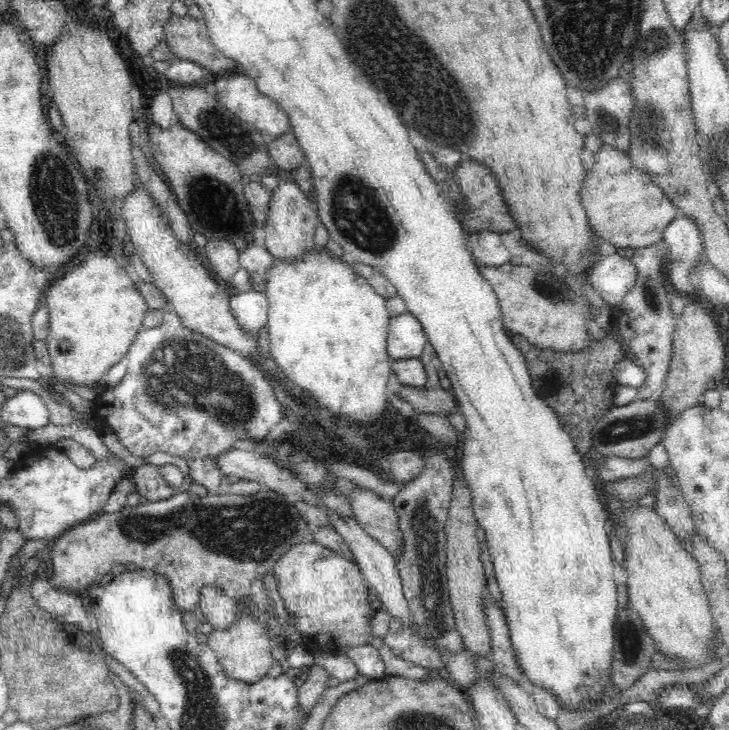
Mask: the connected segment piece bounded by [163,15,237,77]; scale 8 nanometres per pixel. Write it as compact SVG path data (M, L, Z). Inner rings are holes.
M172 15L163 26L163 34L175 59L196 63L214 77L236 68L235 61L214 48L203 17Z

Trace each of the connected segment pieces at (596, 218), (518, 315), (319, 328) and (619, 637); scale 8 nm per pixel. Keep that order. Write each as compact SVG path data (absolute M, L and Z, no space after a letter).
M602 144L596 152L582 180L582 203L586 211L587 224L595 238L608 240L622 252L628 253L636 248L646 248L663 240L665 228L678 216L676 206L664 195L662 188L654 184L648 173L636 168L628 151L616 150L609 144Z
M509 262L506 264L502 264L502 266L478 266L478 269L480 269L482 276L485 277L486 280L489 281L490 286L494 289L494 292L496 293L496 296L498 297L498 304L500 304L501 307L501 319L504 324L504 327L507 331L510 331L512 334L521 334L530 344L534 344L537 347L540 347L541 349L550 349L551 351L556 352L562 352L562 351L568 351L568 352L576 352L576 351L582 351L585 350L586 347L589 347L589 344L593 342L594 339L589 340L588 339L588 327L593 323L592 317L591 317L591 310L596 306L591 306L589 304L589 301L584 299L581 296L581 293L577 289L576 284L572 283L566 283L566 281L562 281L562 279L558 279L558 277L550 277L548 275L548 271L544 272L537 272L536 270L533 270L528 265L514 265L510 264Z
M305 251L297 257L276 257L271 262L270 268L264 273L266 288L265 295L269 302L269 312L267 327L269 330L269 351L273 356L274 362L285 372L287 379L294 386L302 388L307 396L311 397L311 401L316 401L318 408L324 412L331 414L341 422L342 420L354 421L354 424L363 424L363 422L374 422L379 420L379 416L384 416L387 413L390 403L386 398L386 383L390 378L392 359L387 351L387 332L389 328L390 313L385 305L385 298L380 296L371 286L368 280L360 277L350 268L348 264L344 264L344 260L336 260L330 258L326 252L322 254L305 254Z
M628 604L623 611L618 609L616 622L614 622L614 656L612 656L612 670L610 670L612 684L622 690L630 688L647 672L651 657L656 652L654 641L650 638L640 615Z

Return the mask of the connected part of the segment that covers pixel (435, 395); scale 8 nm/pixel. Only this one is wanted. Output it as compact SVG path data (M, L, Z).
M400 384L396 394L412 405L418 415L426 413L447 416L451 413L459 413L455 397L446 389L416 388Z

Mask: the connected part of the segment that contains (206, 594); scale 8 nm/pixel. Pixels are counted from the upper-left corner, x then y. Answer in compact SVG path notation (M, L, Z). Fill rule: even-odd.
M210 585L201 588L198 608L201 619L205 619L216 629L230 628L239 617L242 601L223 593L217 586Z

